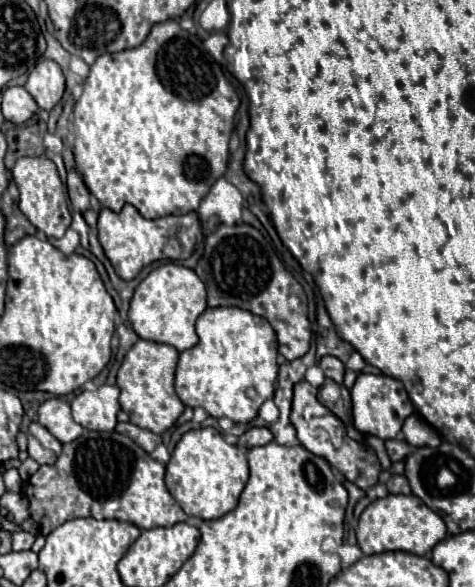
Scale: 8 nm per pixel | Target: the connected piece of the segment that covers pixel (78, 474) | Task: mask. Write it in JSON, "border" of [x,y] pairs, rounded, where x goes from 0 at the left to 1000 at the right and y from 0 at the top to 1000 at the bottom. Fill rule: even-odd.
{"border":[[[177,734],[160,751],[135,755],[131,775],[109,792],[84,799],[59,816],[63,881],[84,894],[97,915],[122,894],[156,881],[248,884],[291,901],[362,898],[396,884],[345,826],[345,789],[303,772],[274,744],[244,734]]]}

